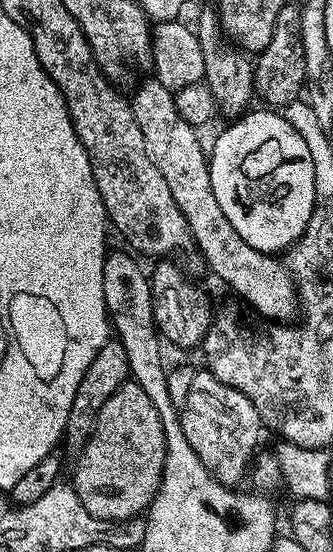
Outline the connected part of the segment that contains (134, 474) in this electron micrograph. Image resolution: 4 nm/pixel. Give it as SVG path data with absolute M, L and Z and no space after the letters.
M133 379L127 380L116 390L116 394L112 394L112 398L108 398L108 402L104 402L104 406L100 406L100 414L96 418L92 434L76 456L78 465L74 468L72 487L84 510L88 510L88 514L96 518L111 522L141 517L158 493L167 450L168 430L161 425L156 407L152 406L151 399L144 394L137 382Z

